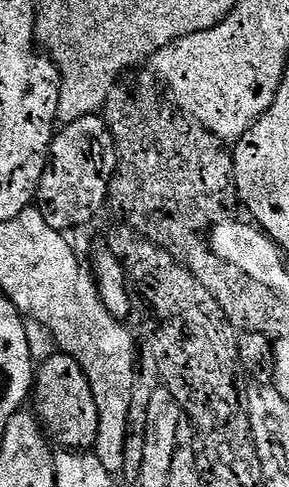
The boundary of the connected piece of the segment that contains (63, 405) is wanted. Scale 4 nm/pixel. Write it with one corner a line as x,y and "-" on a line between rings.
53,351
42,365
40,362
36,366
31,390
31,412
42,433
58,450
85,451
94,444
97,436
97,408
93,393
84,371
67,354

